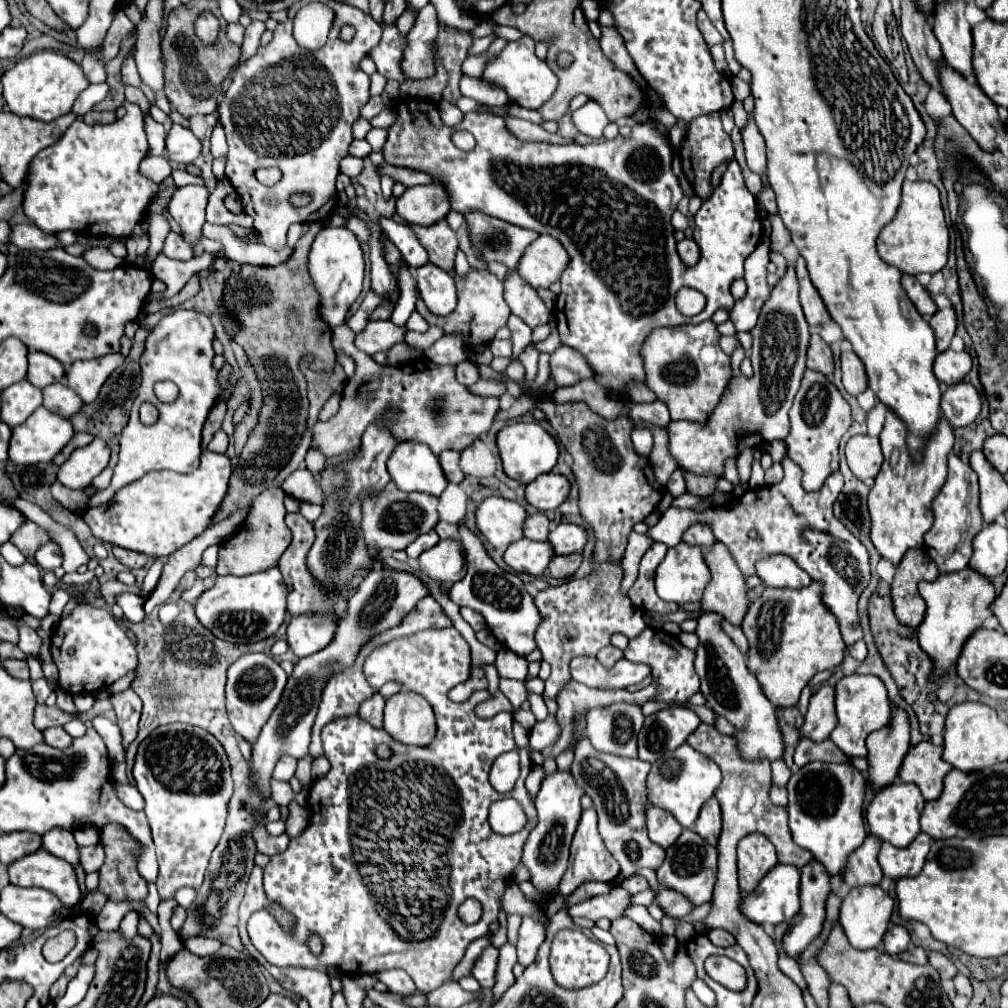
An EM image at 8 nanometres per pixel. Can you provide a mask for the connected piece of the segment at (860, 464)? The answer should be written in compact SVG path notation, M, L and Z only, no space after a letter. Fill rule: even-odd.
M855 435L847 441L845 457L849 469L857 475L857 479L873 479L883 463L883 453L877 437L871 435Z

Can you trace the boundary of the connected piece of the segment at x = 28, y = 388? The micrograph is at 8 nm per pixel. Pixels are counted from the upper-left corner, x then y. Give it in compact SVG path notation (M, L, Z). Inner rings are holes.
M23 379L7 387L7 391L1 391L1 421L9 427L21 425L41 405L41 401L41 389Z

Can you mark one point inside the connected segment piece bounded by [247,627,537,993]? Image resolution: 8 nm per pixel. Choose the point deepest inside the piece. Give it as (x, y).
(393, 846)

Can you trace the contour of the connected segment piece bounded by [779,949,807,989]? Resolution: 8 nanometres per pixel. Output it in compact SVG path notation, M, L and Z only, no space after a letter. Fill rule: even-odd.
M779 949L779 969L781 969L797 987L807 989L807 983L805 983L805 979L803 979L803 973L801 973L801 969L799 969L799 963L797 963L795 959L791 959L791 957L787 957L781 949Z

